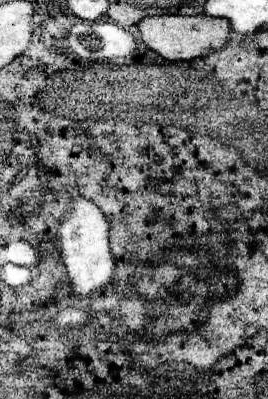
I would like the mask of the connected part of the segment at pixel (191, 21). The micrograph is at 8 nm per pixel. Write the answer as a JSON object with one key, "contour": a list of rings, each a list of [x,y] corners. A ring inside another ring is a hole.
{"contour":[[[146,16],[138,22],[142,42],[166,60],[194,60],[206,56],[210,50],[220,50],[230,40],[230,22],[214,16]]]}

